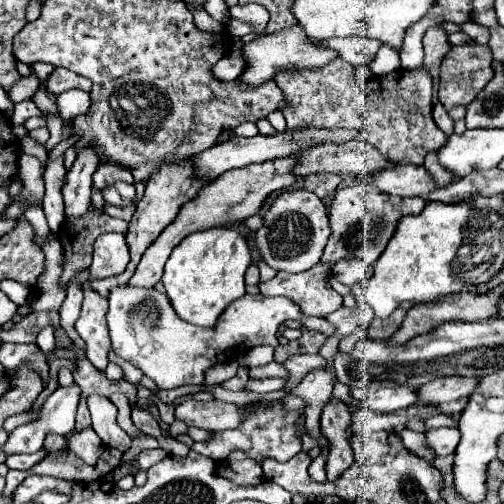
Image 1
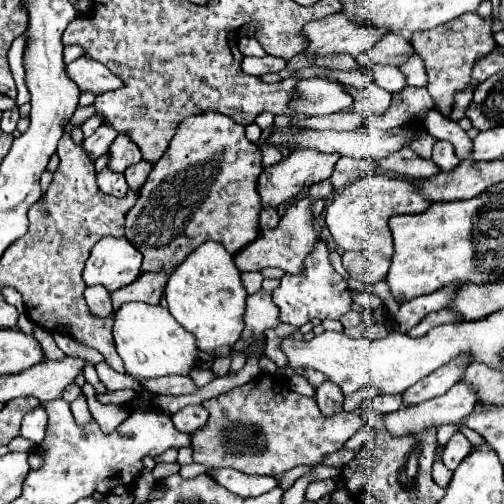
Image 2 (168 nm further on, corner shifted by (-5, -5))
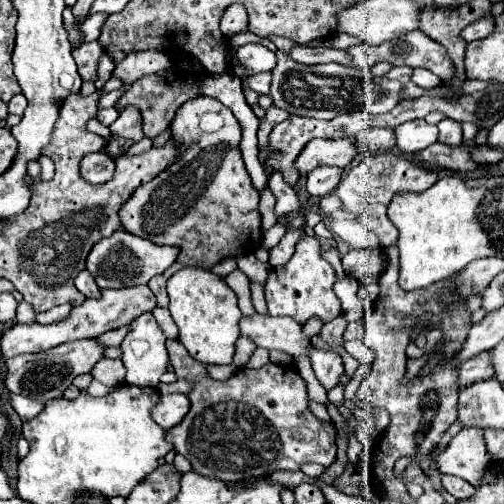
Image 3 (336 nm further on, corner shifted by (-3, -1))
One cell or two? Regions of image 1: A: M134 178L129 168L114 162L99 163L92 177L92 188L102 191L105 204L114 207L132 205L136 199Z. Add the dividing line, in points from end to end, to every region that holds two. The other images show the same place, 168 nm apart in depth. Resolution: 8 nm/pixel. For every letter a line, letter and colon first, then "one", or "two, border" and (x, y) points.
A: two, border (132, 184), (117, 181), (101, 190)

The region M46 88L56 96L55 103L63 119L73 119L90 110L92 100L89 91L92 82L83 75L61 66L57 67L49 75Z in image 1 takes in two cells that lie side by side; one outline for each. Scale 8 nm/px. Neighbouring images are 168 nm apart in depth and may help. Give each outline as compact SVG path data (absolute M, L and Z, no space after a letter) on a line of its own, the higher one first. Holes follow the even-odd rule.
M60 66L55 68L52 74L49 75L46 88L54 96L60 96L60 93L73 88L89 92L92 88L92 82L83 75L76 74L74 71Z
M77 88L60 93L60 96L56 96L55 100L59 115L65 120L85 115L90 110L92 103L89 92Z

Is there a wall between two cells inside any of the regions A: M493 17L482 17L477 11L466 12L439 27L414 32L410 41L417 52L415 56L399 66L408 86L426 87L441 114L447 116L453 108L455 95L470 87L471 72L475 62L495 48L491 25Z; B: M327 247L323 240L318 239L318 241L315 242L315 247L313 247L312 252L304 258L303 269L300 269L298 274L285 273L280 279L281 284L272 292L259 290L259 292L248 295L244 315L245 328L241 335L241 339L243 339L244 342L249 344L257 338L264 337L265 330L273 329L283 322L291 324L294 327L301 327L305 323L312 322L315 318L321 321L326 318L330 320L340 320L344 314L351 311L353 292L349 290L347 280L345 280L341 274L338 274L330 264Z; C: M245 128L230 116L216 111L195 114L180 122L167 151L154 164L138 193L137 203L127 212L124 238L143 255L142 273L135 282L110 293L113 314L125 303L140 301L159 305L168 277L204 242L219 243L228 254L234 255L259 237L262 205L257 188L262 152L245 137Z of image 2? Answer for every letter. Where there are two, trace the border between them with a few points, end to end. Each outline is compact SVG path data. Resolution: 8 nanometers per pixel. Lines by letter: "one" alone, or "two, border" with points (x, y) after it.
A: two, border (416, 55), (422, 60), (425, 67), (427, 74), (426, 87)
B: two, border (272, 292), (271, 300), (276, 306), (277, 319), (280, 322)
C: two, border (142, 273), (154, 270), (164, 272), (168, 276)

